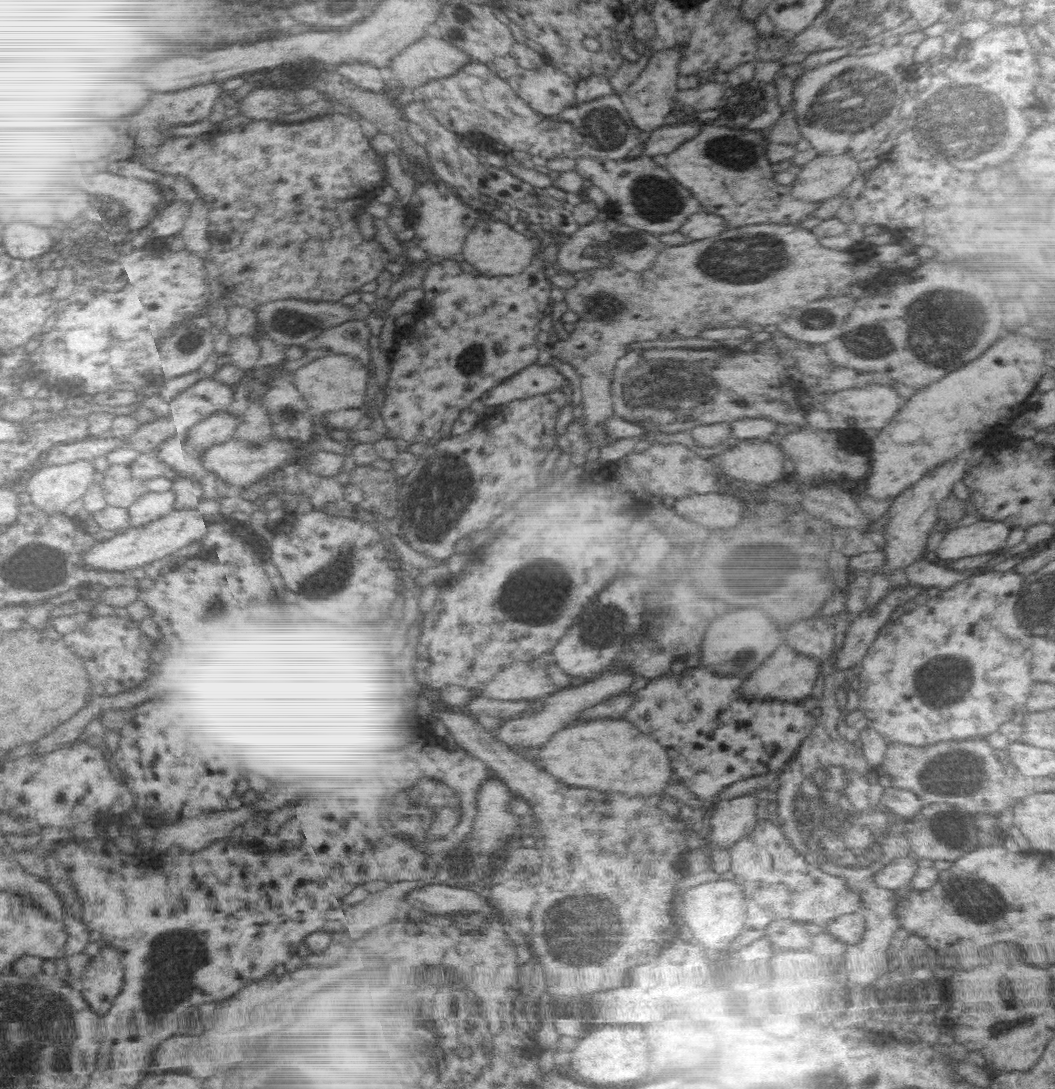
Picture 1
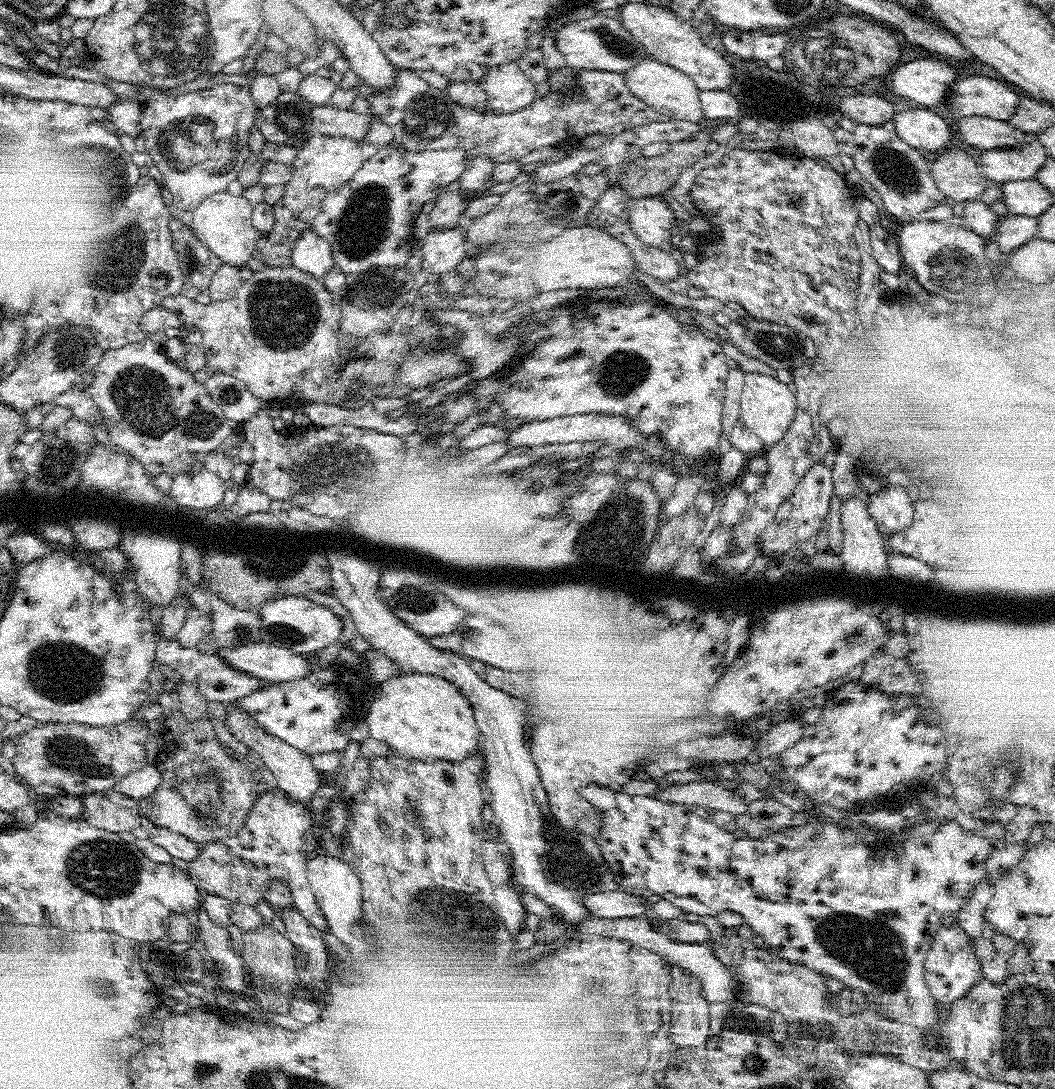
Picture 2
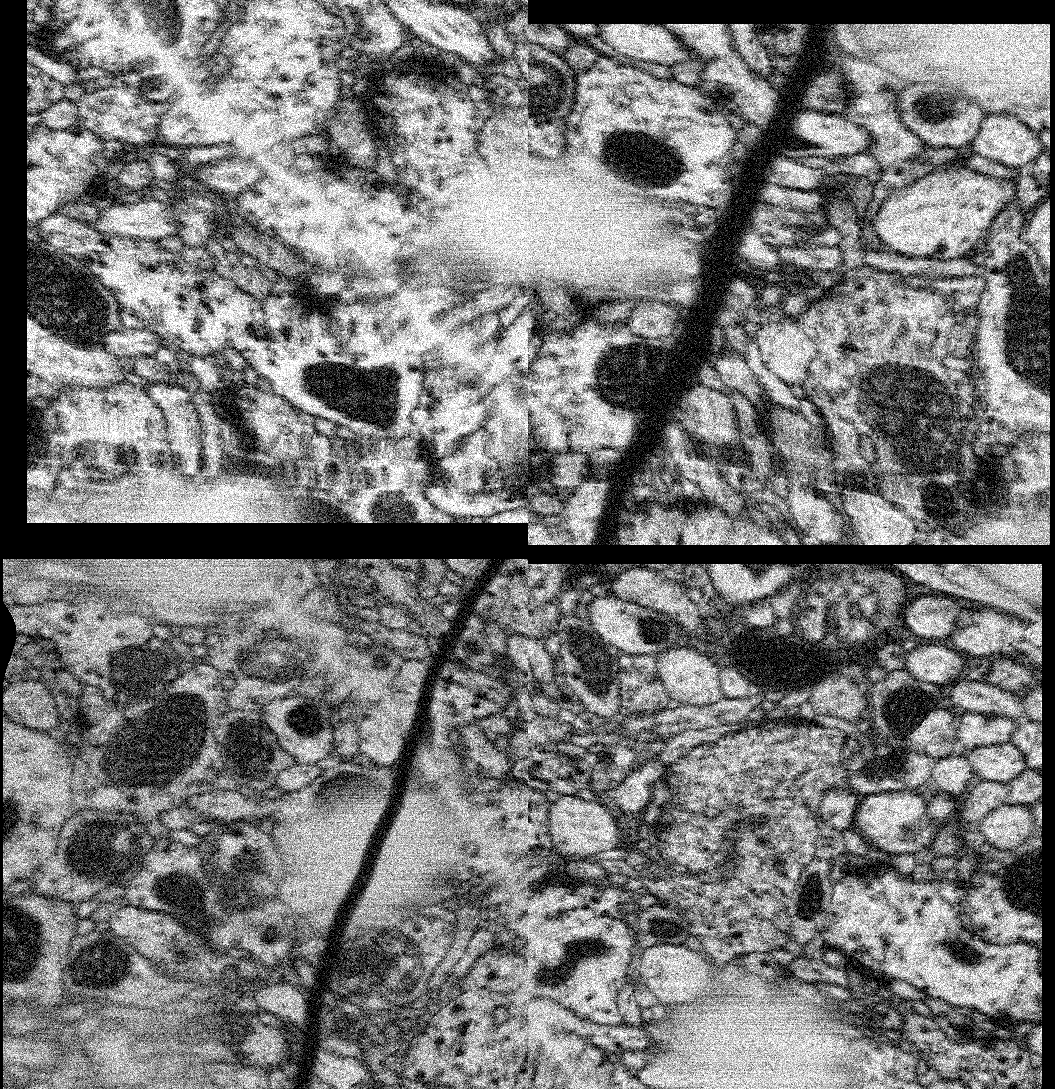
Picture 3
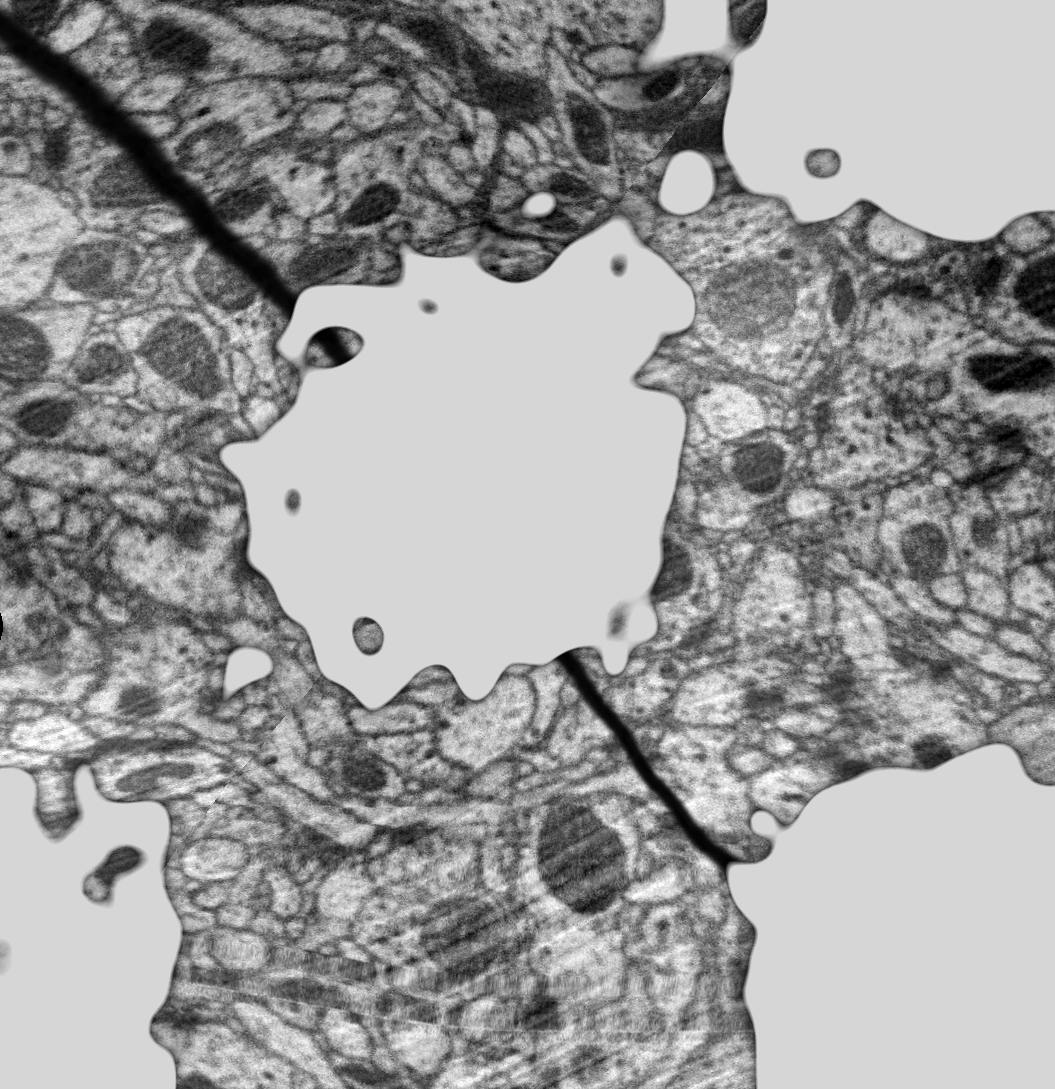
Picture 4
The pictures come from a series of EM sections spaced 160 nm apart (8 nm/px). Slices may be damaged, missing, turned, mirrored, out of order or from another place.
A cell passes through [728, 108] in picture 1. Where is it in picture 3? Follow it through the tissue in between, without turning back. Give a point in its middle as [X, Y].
[378, 665]

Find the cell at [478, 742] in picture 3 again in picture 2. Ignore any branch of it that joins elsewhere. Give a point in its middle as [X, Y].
[442, 252]

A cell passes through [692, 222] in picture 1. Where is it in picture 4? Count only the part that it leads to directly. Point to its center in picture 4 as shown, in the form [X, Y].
[307, 188]

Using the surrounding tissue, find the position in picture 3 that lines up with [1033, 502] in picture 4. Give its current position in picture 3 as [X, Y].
[1018, 1076]

